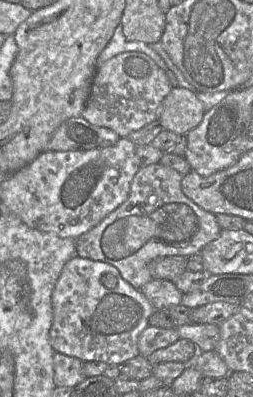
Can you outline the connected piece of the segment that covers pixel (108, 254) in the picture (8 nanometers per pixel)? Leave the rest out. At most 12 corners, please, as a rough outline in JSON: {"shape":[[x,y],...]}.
{"shape":[[141,167],[77,255],[141,289],[152,261],[200,253],[222,229],[179,172]]}

